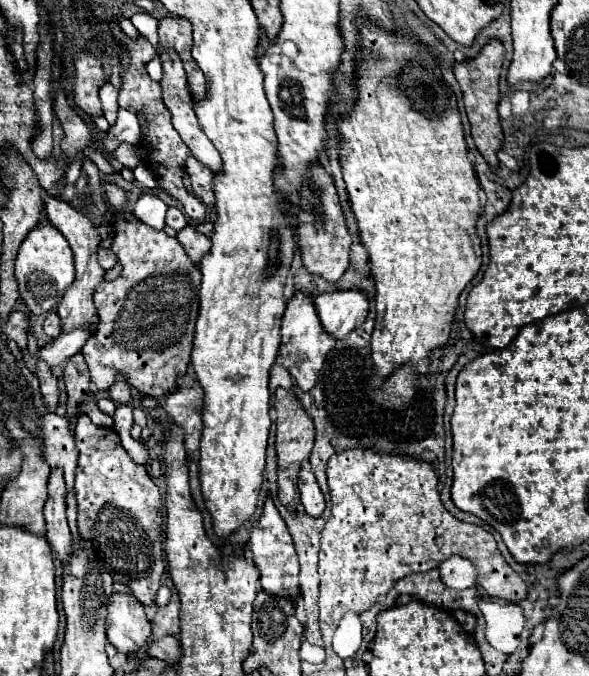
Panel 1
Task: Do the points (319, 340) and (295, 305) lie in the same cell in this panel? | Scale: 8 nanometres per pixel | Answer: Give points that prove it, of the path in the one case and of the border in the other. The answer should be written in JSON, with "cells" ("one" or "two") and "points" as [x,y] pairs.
{"cells":"one","points":[[314,334]]}

